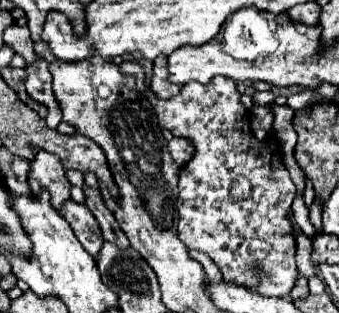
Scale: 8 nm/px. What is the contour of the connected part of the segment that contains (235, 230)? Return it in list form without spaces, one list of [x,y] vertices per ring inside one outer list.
[[[124,60],[120,70],[122,74],[136,78],[138,92],[152,104],[158,120],[162,120],[162,128],[170,130],[174,136],[188,136],[196,146],[196,154],[188,164],[182,166],[178,182],[178,238],[188,248],[196,248],[208,254],[220,268],[226,282],[238,282],[240,286],[248,286],[248,290],[260,292],[264,296],[288,296],[298,276],[294,262],[296,240],[288,222],[296,186],[284,168],[278,142],[274,138],[266,138],[262,142],[254,138],[250,128],[250,112],[240,102],[236,82],[222,76],[212,78],[208,84],[188,82],[174,98],[164,100],[156,96],[150,86],[146,86],[146,74],[138,62]]]

